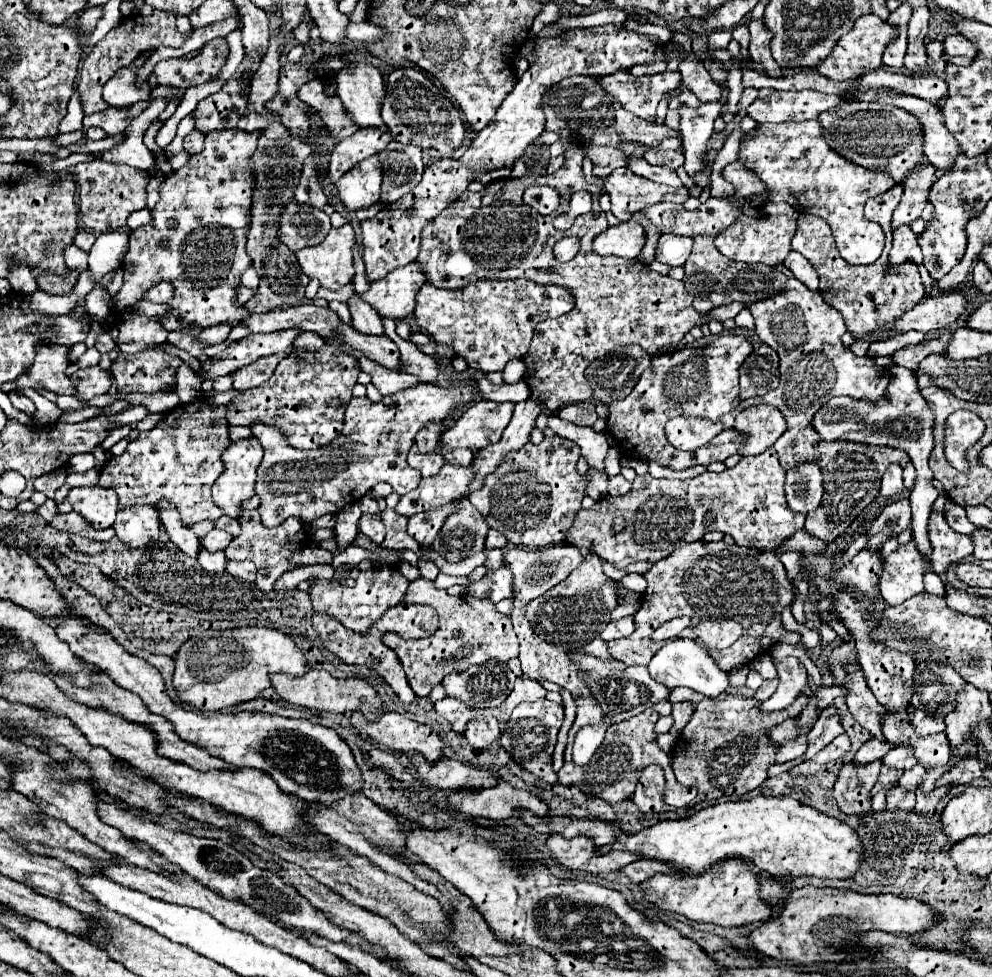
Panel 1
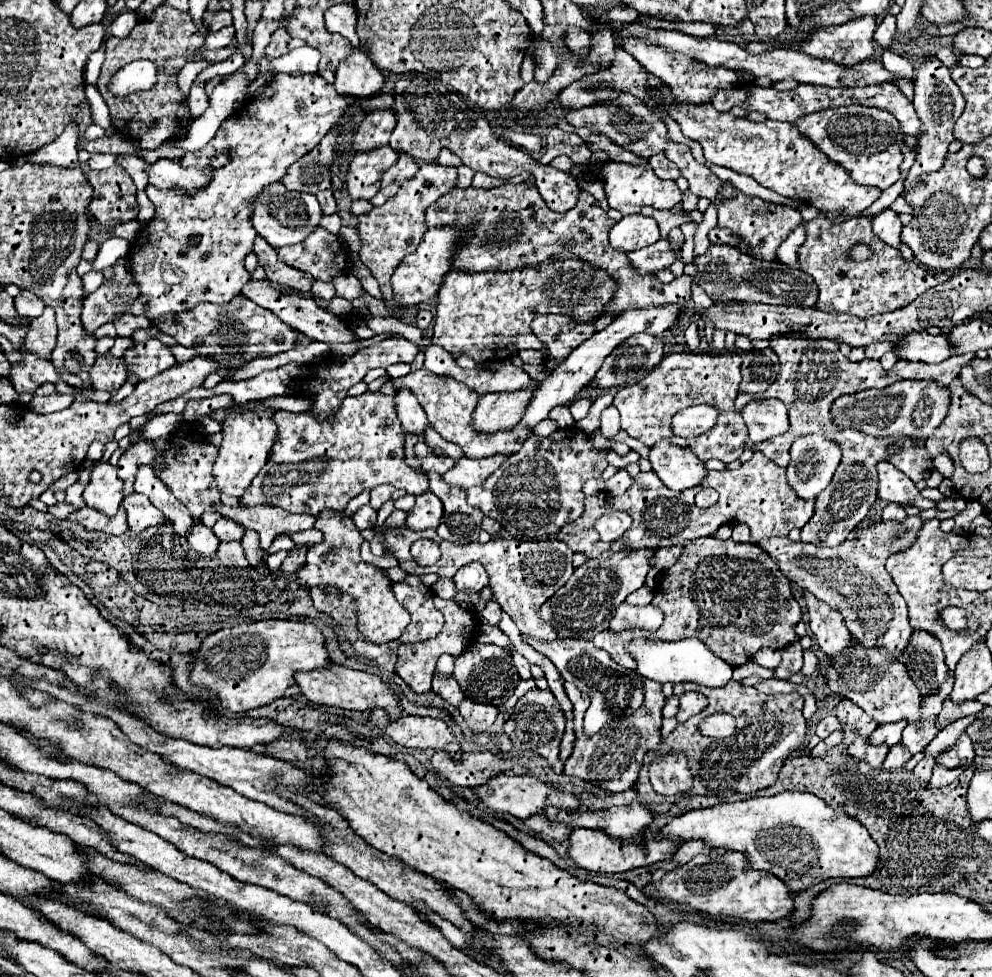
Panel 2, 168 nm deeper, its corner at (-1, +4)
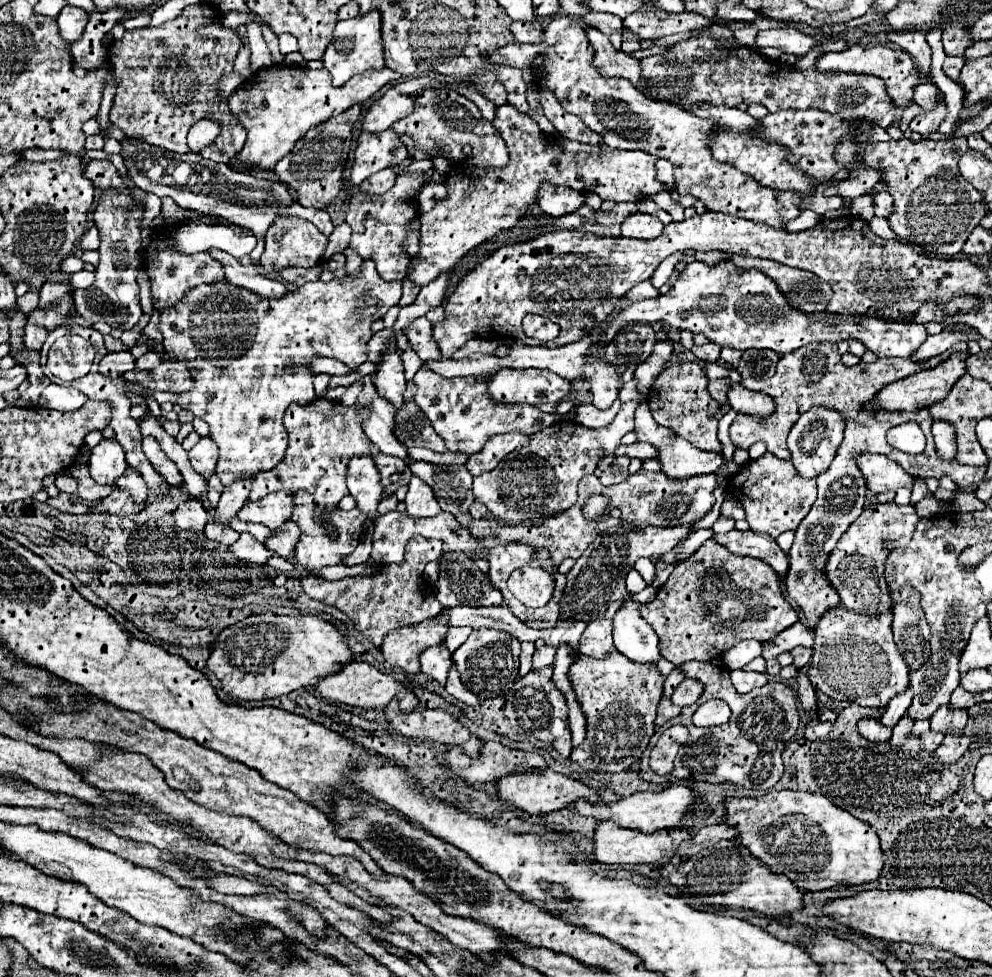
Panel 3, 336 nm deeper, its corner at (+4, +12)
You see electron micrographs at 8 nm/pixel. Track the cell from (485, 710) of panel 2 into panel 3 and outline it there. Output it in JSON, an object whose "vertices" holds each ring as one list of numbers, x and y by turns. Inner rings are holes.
{"vertices":[[454,664,450,666,450,672,448,672,446,692,448,692,450,696,454,696,456,700,460,700,460,702,468,704,468,706,478,706,478,704,480,704,478,696,474,696,474,694,472,694,472,692,462,684,460,674,458,674,458,670,456,670,456,666,454,666]]}

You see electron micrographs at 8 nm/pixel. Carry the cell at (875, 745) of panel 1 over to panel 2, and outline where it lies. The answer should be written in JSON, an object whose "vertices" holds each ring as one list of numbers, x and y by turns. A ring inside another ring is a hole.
{"vertices":[[895,722,895,724,883,724,877,726,875,732,869,736,871,744,887,744,887,746,895,746,901,740,901,732,907,724,905,722]]}

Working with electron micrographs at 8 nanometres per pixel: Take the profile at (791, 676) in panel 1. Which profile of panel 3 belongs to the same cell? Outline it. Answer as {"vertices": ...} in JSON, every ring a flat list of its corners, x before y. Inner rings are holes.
{"vertices":[[740,640,738,644,730,646,724,654,722,654,722,662,728,670,740,670,744,668,750,660,754,660,756,656,762,654,762,644,754,642,754,640]]}

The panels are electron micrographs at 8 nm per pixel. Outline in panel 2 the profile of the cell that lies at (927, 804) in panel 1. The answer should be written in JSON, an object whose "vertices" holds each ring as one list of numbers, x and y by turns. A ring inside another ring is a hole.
{"vertices":[[935,766,929,784,931,784,931,788,935,788,935,786,947,786,947,784,951,784,961,772,963,772,963,770,943,770,941,766]]}

